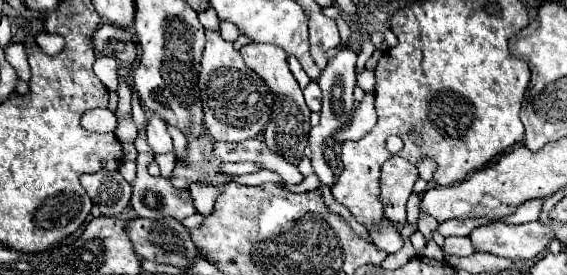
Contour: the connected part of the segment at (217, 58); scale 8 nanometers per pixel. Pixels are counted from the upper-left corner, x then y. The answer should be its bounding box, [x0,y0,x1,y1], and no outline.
[199,31,273,143]

